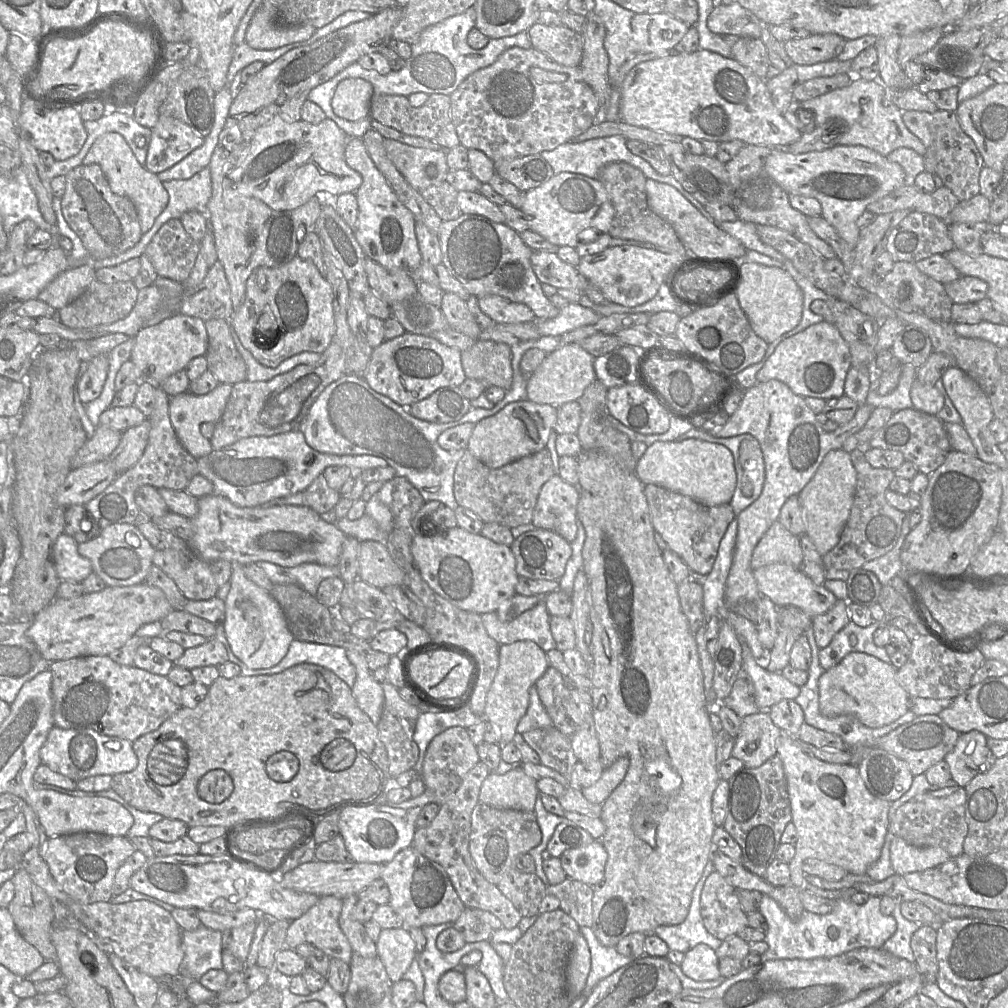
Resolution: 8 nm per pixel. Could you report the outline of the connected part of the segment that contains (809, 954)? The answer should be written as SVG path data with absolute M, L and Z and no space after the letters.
M763 895L758 911L768 924L764 940L768 944L768 950L761 955L762 962L828 958L859 948L883 948L897 928L893 916L881 913L880 897L877 896L870 896L861 905L856 905L850 899L838 899L833 911L825 915L810 913L804 909L800 920L796 922L790 920L778 903L767 895Z

